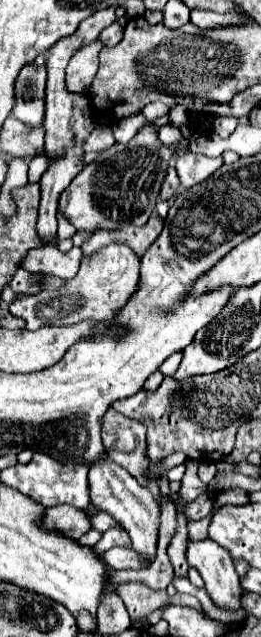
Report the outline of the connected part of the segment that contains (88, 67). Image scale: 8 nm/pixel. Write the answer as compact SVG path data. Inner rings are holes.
M94 41L92 45L86 45L80 49L68 63L66 69L66 87L74 93L84 93L90 89L92 79L98 71L98 53L104 45L100 41Z

